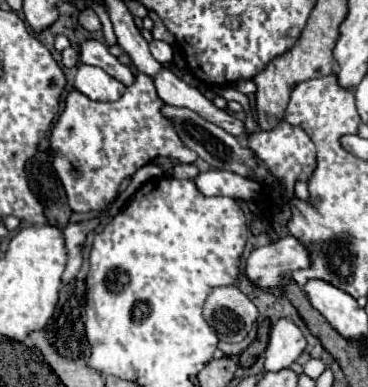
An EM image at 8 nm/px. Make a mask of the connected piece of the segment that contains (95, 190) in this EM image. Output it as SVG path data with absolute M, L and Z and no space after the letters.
M139 73L135 79L137 83L113 103L91 101L79 91L67 95L61 119L51 131L51 151L53 167L73 211L103 211L115 199L121 181L155 157L171 157L181 163L195 163L197 159L197 153L181 143L173 125L161 115L163 101L155 93L153 77Z

